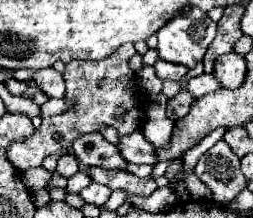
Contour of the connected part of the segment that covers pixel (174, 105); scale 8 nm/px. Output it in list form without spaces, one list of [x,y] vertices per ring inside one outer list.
[[[180,91],[176,97],[168,99],[168,109],[166,109],[166,115],[176,121],[176,119],[182,119],[188,111],[190,111],[190,105],[194,103],[194,97],[188,93],[188,91]]]

